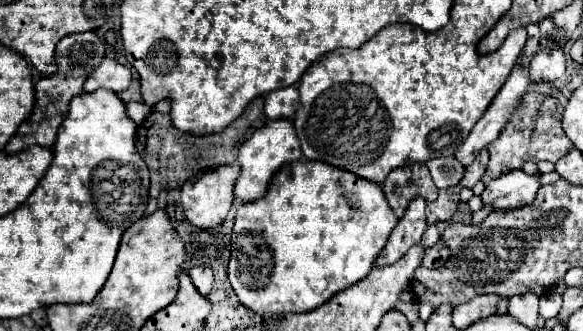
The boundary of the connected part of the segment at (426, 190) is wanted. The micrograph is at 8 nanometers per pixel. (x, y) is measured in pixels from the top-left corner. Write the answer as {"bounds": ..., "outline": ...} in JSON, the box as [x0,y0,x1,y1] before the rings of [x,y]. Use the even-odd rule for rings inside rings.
{"bounds":[383,162,437,218],"outline":[[[413,162],[411,166],[403,166],[399,170],[393,170],[389,176],[387,176],[387,182],[383,182],[383,190],[385,190],[385,196],[389,200],[389,206],[395,210],[395,214],[401,218],[407,210],[407,204],[415,198],[415,196],[421,196],[425,198],[427,202],[435,200],[437,198],[437,186],[433,184],[431,180],[431,174],[427,170],[425,164],[419,164],[419,162]]]}

